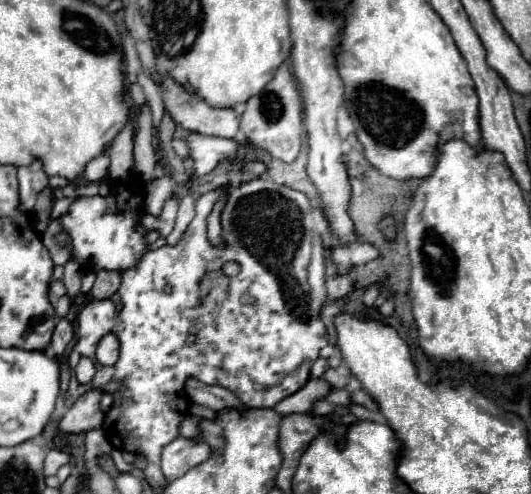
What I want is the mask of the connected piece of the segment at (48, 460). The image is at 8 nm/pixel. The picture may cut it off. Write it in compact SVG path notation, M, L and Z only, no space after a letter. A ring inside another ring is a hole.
M51 449L45 457L45 475L57 475L59 467L67 465L71 461L71 453L69 451L61 451L61 449Z

